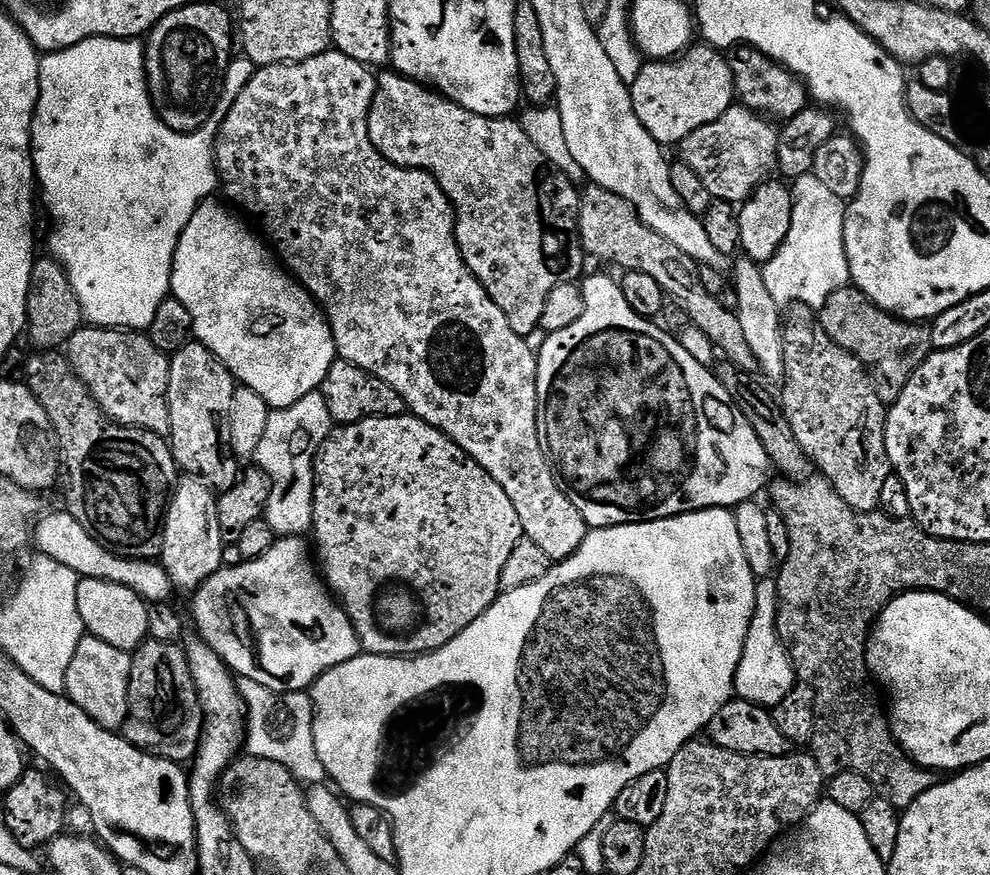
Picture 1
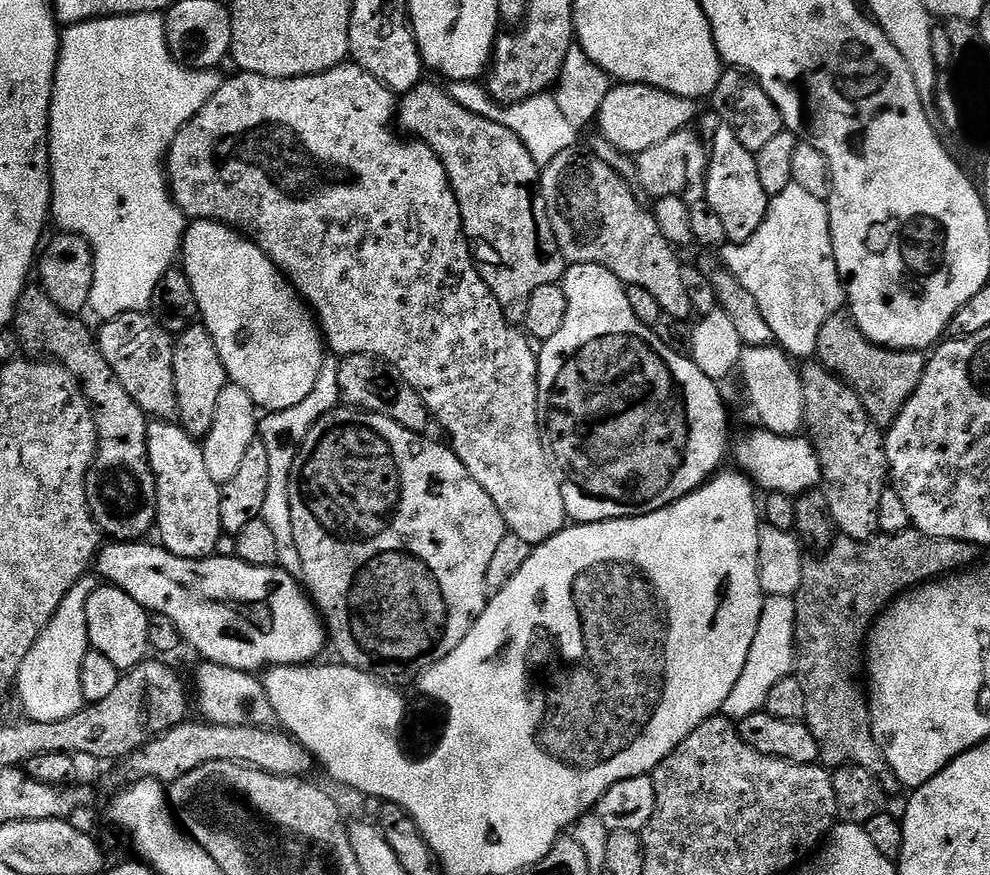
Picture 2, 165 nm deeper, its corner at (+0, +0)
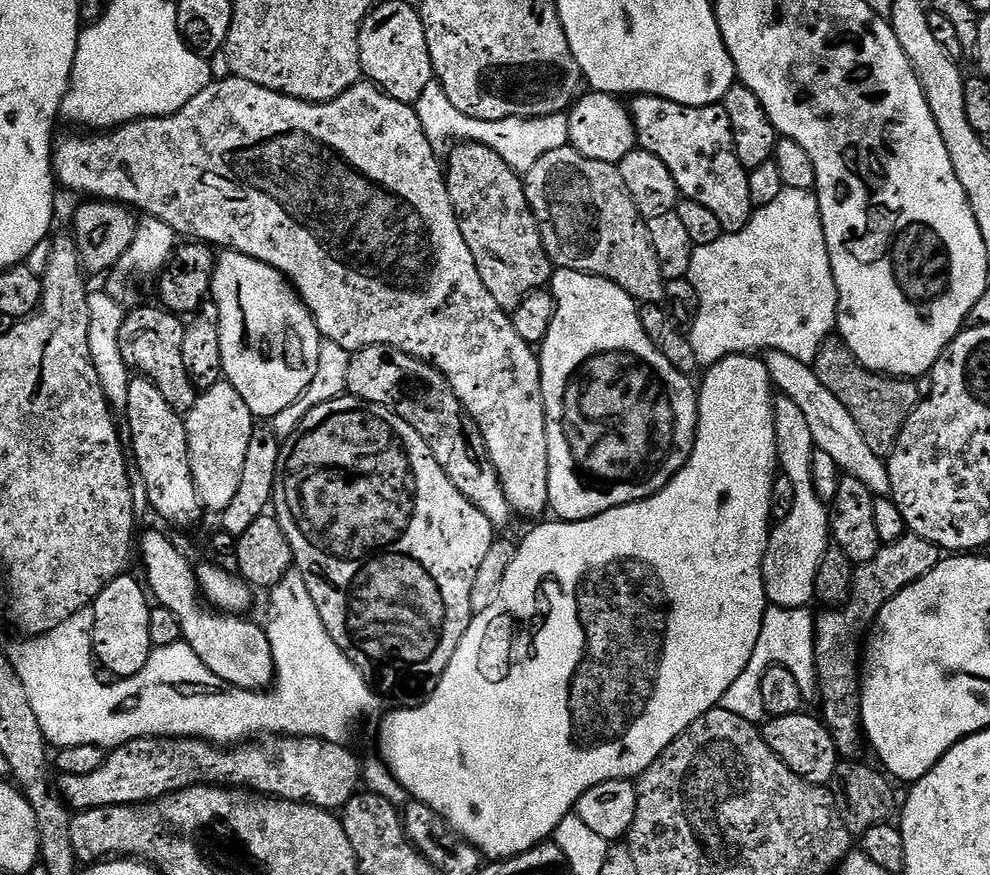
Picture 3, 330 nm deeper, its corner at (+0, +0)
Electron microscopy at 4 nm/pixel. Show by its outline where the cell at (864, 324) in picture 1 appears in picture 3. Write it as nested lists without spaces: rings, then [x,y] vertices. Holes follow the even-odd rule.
[[[833,334],[825,340],[818,350],[814,365],[818,374],[818,382],[850,410],[850,418],[858,422],[858,430],[862,430],[862,438],[866,438],[866,446],[874,450],[876,456],[891,456],[896,439],[904,429],[904,423],[922,399],[922,391],[915,379],[886,376],[883,372],[871,372],[846,346],[839,335]]]

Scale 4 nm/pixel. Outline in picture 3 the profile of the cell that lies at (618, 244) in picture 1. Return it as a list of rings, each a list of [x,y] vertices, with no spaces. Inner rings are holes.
[[[569,146],[550,150],[550,154],[538,158],[523,181],[526,198],[542,234],[544,249],[557,269],[565,268],[612,280],[640,304],[660,304],[664,300],[666,281],[658,266],[658,254],[654,254],[654,242],[650,242],[648,221],[640,215],[638,206],[634,206],[634,198],[630,198],[630,190],[626,190],[626,182],[622,182],[617,165],[594,162],[594,158],[586,158]]]

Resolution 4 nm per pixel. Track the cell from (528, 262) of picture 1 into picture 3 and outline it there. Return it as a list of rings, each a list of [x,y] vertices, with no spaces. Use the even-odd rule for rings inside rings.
[[[460,142],[453,148],[456,149],[449,154],[448,160],[446,156],[446,179],[448,181],[450,202],[454,206],[454,214],[458,218],[458,226],[462,230],[462,238],[466,238],[466,246],[470,246],[470,254],[474,254],[474,266],[478,266],[478,274],[482,274],[482,286],[486,286],[486,290],[490,290],[490,295],[494,298],[494,302],[498,302],[498,306],[503,312],[511,314],[514,310],[518,310],[518,306],[522,306],[522,298],[526,298],[526,294],[530,294],[539,288],[544,288],[545,285],[551,281],[554,271],[552,259],[548,257],[546,250],[544,249],[542,234],[538,230],[538,222],[534,218],[532,207],[526,198],[526,190],[524,189],[524,181],[521,173],[515,172],[513,168],[504,161],[502,154],[490,150],[490,146],[486,146],[485,144]]]

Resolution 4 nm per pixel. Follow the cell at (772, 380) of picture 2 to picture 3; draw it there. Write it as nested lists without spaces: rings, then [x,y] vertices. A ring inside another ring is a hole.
[[[777,395],[775,401],[776,462],[782,475],[794,482],[794,506],[788,517],[771,529],[768,548],[764,551],[762,578],[769,605],[808,608],[816,600],[818,566],[830,546],[830,512],[812,485],[812,459],[817,451],[806,417],[790,398]]]

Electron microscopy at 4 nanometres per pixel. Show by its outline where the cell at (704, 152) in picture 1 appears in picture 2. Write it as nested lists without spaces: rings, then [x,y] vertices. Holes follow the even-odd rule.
[[[692,130],[670,134],[666,142],[658,142],[658,146],[650,146],[650,150],[635,157],[634,177],[656,200],[677,196],[680,200],[687,200],[689,205],[698,204],[704,198],[704,179],[708,173],[709,155],[705,141],[703,144]]]

